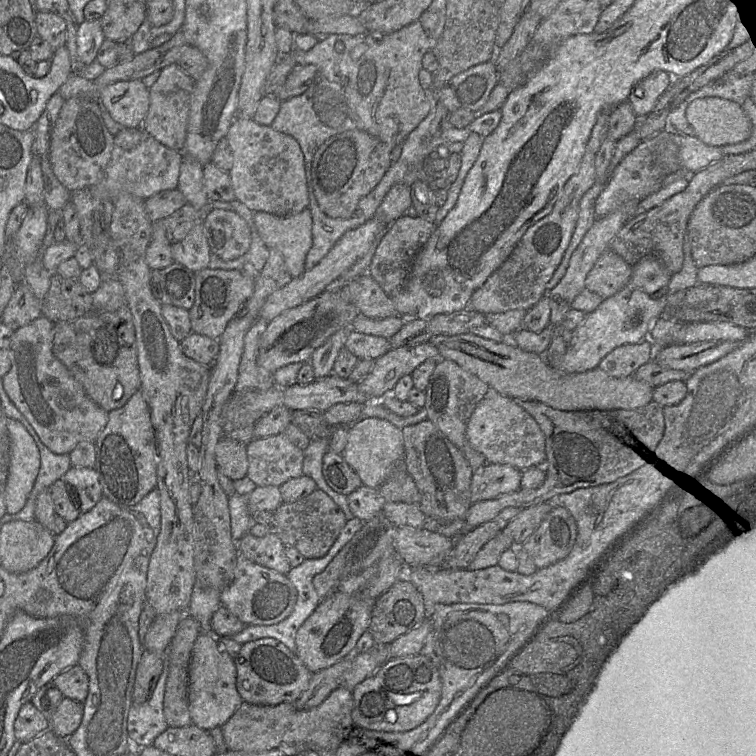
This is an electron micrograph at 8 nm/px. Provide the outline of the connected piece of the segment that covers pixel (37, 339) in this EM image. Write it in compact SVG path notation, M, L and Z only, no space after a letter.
M41 315L14 330L8 347L12 352L11 366L1 380L8 397L31 424L42 443L56 454L69 454L80 442L96 442L108 422L108 412L86 394L70 370L53 354L53 328L54 323Z

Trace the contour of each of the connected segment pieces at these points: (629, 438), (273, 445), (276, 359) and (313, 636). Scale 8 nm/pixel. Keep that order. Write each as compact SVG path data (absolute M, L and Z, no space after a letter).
M517 401L538 423L545 436L546 479L534 490L518 490L471 504L463 521L465 531L494 520L507 507L525 509L556 495L614 483L639 470L663 437L663 407L651 401L629 412L563 412L533 401Z
M284 433L264 438L254 438L247 444L248 468L246 476L256 486L280 486L291 478L301 476L303 465L303 450L289 441Z
M324 290L318 296L297 307L288 309L270 321L261 336L257 363L274 373L291 363L308 363L312 353L342 328L350 328L359 316L357 308L344 301L338 291Z
M335 591L320 601L295 637L295 654L311 673L329 668L354 654L355 644L368 629L375 600L359 599Z

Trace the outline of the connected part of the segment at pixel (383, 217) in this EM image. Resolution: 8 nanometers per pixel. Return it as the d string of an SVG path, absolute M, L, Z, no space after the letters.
M399 183L389 190L374 217L383 225L389 226L411 208L411 186Z

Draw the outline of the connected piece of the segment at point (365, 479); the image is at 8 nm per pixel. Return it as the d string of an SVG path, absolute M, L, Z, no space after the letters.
M362 419L349 426L347 443L341 455L357 473L362 485L377 489L391 477L394 468L404 459L402 431L383 419Z

